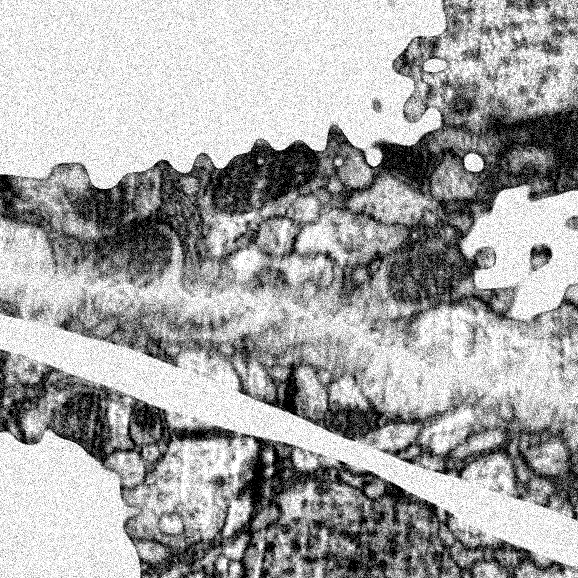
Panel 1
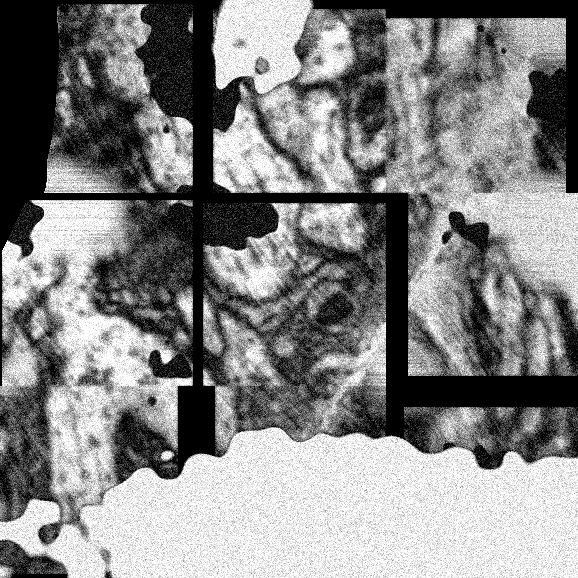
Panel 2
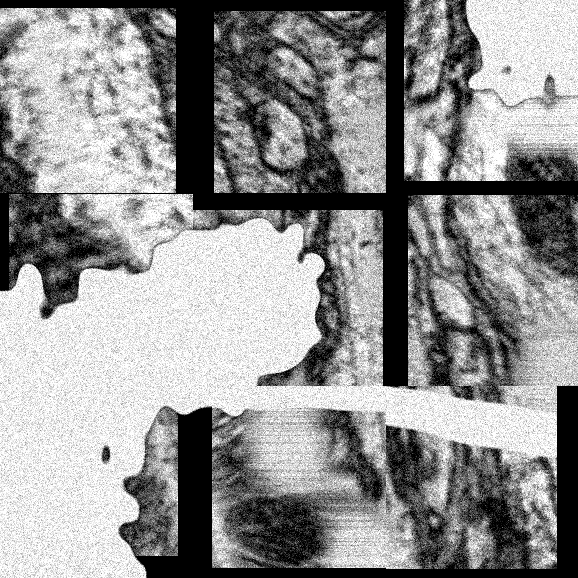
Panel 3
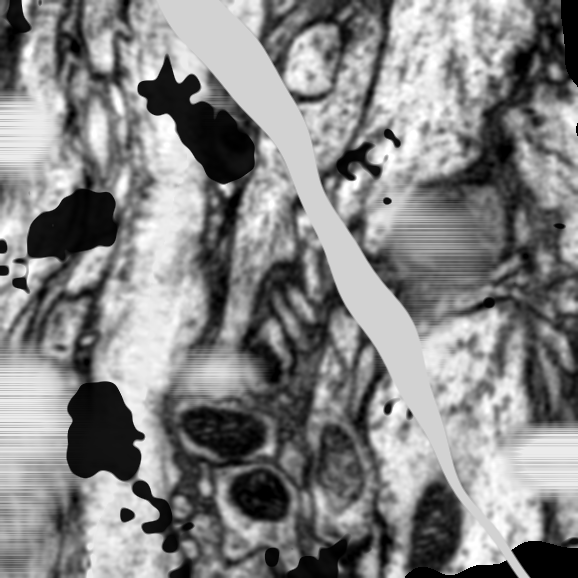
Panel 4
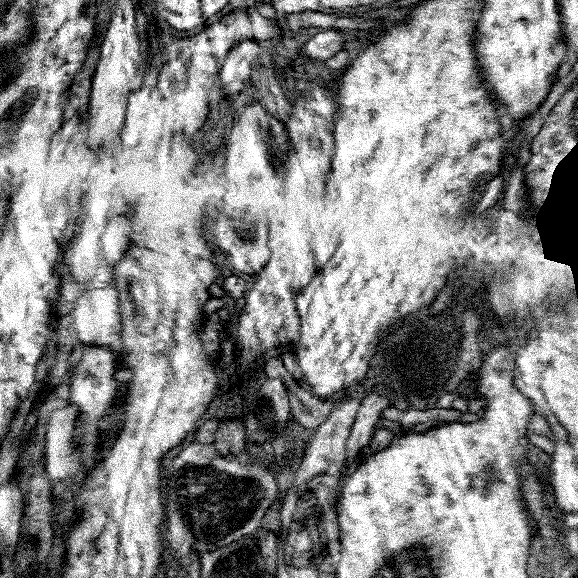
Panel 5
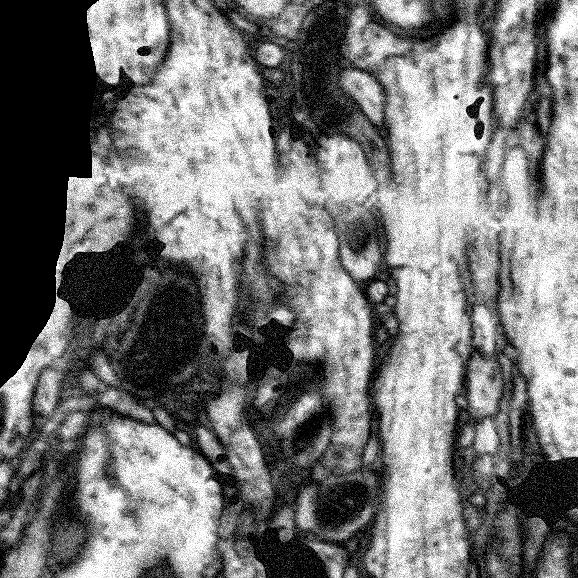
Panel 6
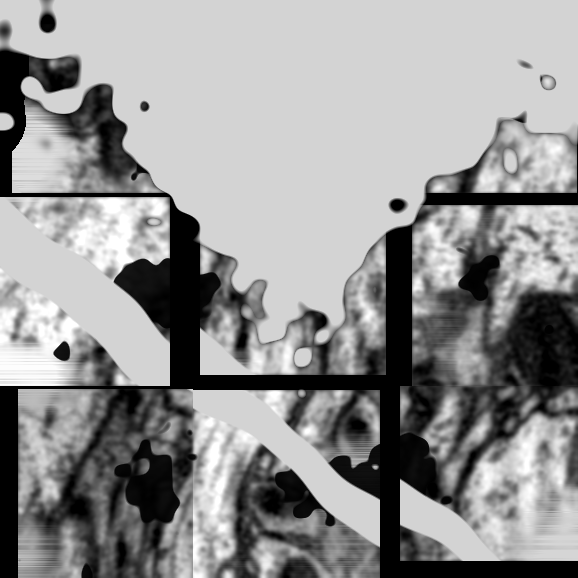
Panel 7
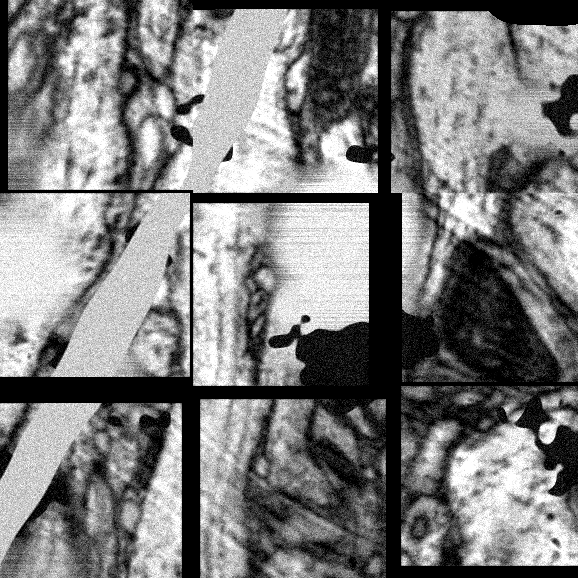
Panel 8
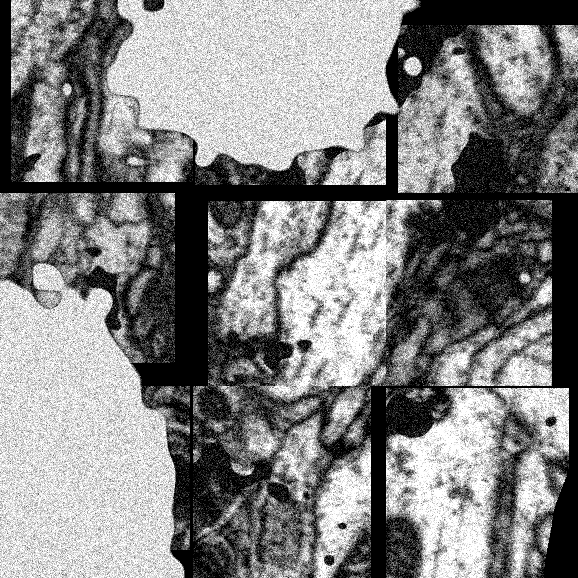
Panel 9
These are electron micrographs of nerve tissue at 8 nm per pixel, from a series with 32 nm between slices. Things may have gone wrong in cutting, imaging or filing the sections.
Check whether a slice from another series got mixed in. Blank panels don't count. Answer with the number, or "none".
1

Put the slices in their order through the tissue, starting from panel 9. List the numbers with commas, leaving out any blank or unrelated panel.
9, 2, 5, 3, 4, 6, 7, 8

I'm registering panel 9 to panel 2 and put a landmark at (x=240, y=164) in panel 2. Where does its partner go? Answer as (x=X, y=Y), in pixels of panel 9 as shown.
(x=346, y=277)

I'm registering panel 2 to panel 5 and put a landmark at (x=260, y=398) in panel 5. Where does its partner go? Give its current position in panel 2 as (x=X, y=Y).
(x=341, y=300)

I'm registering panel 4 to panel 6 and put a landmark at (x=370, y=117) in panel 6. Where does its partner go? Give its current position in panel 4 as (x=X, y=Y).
(x=281, y=15)

